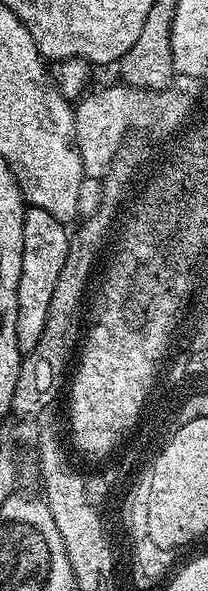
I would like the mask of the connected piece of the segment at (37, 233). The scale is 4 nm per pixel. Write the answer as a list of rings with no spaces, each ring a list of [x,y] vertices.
[[[30,206],[27,209],[24,216],[24,252],[16,312],[16,340],[23,352],[36,348],[36,343],[44,332],[44,320],[48,320],[48,304],[52,301],[60,268],[64,268],[64,256],[68,256],[69,243],[67,223],[56,220],[56,216],[44,212],[44,208]]]

